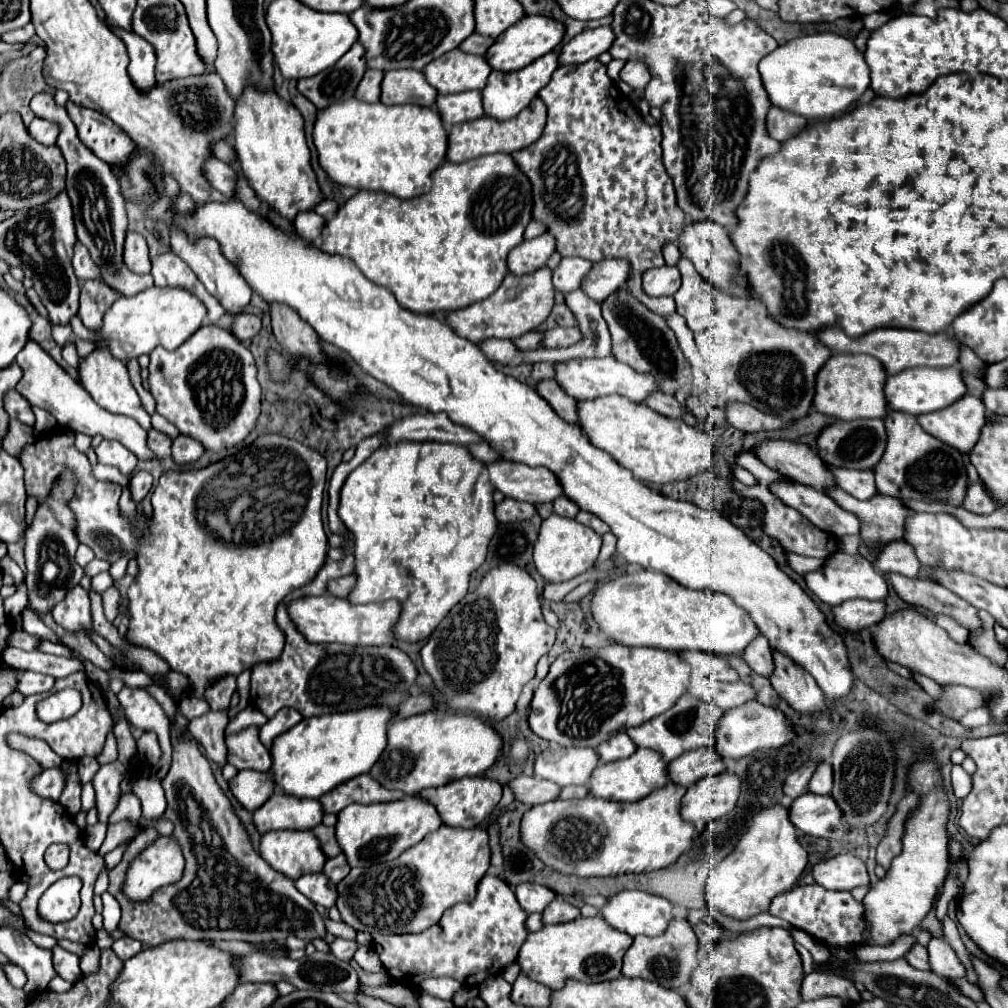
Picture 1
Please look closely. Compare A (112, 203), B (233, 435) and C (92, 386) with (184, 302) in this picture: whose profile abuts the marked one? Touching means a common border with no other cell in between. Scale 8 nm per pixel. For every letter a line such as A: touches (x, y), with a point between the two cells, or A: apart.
A: touches (138, 293)
B: touches (181, 344)
C: touches (112, 354)

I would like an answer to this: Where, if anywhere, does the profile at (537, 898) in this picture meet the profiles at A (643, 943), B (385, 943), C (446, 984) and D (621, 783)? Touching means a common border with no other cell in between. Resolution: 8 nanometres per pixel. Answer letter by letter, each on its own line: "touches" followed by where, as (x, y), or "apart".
A: apart
B: touches (518, 902)
C: apart
D: apart

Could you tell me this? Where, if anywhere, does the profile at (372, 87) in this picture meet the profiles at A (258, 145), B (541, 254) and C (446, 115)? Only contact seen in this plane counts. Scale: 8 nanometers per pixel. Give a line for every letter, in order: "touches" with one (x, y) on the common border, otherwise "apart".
A: apart
B: apart
C: apart

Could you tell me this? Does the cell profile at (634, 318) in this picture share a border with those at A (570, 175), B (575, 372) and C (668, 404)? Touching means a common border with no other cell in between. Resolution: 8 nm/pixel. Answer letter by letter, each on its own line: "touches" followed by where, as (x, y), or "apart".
A: touches (642, 303)
B: touches (636, 370)
C: touches (666, 393)

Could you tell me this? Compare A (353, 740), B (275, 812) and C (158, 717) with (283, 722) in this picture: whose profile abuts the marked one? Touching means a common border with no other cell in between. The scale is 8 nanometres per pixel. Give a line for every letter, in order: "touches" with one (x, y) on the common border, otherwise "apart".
A: touches (284, 732)
B: apart
C: apart

